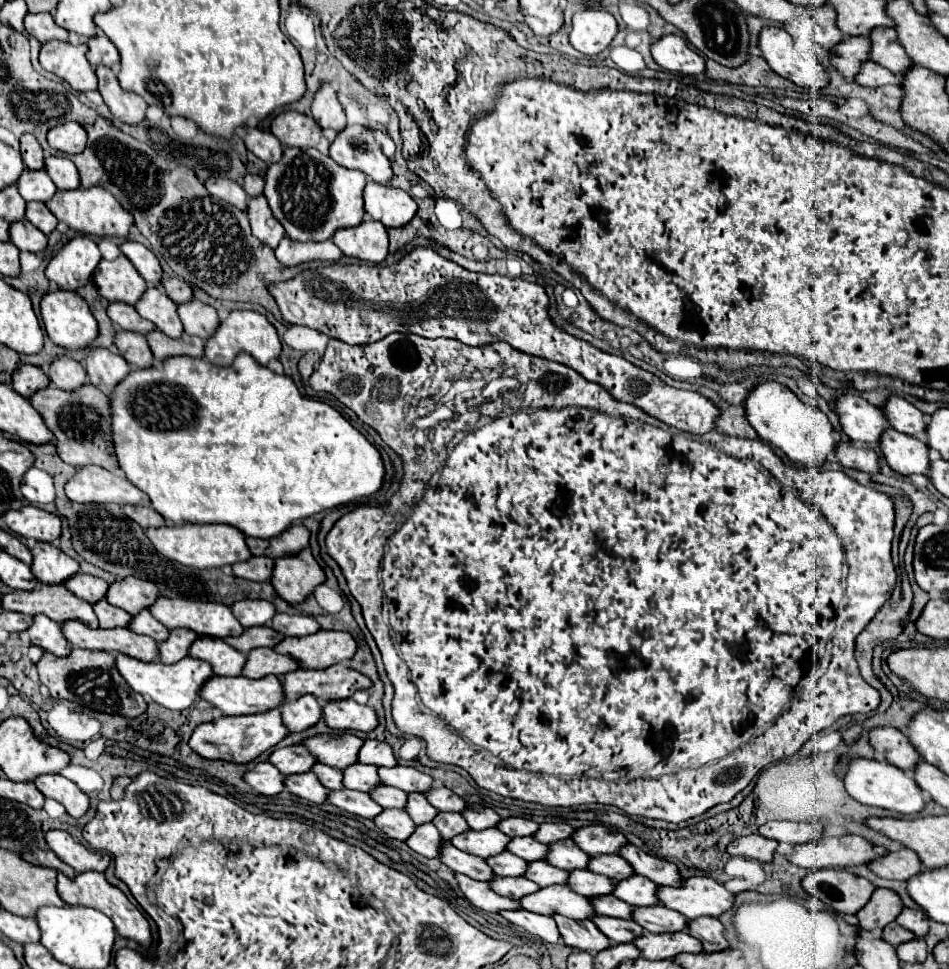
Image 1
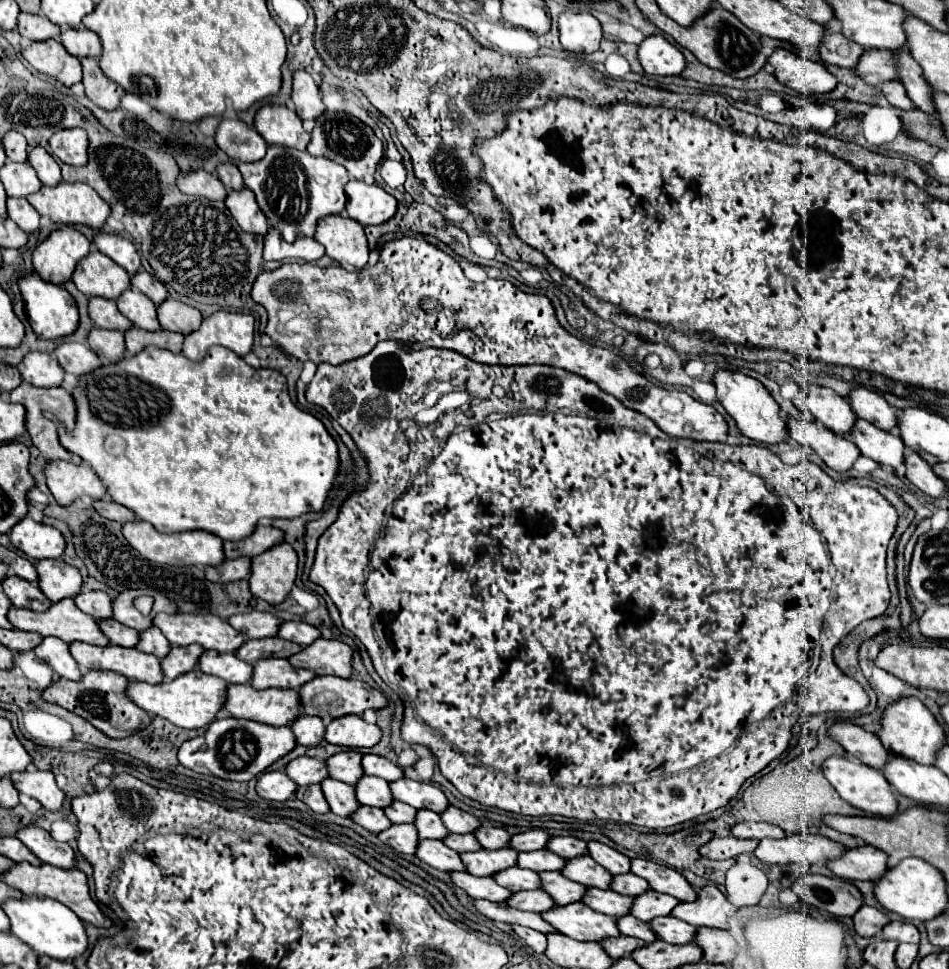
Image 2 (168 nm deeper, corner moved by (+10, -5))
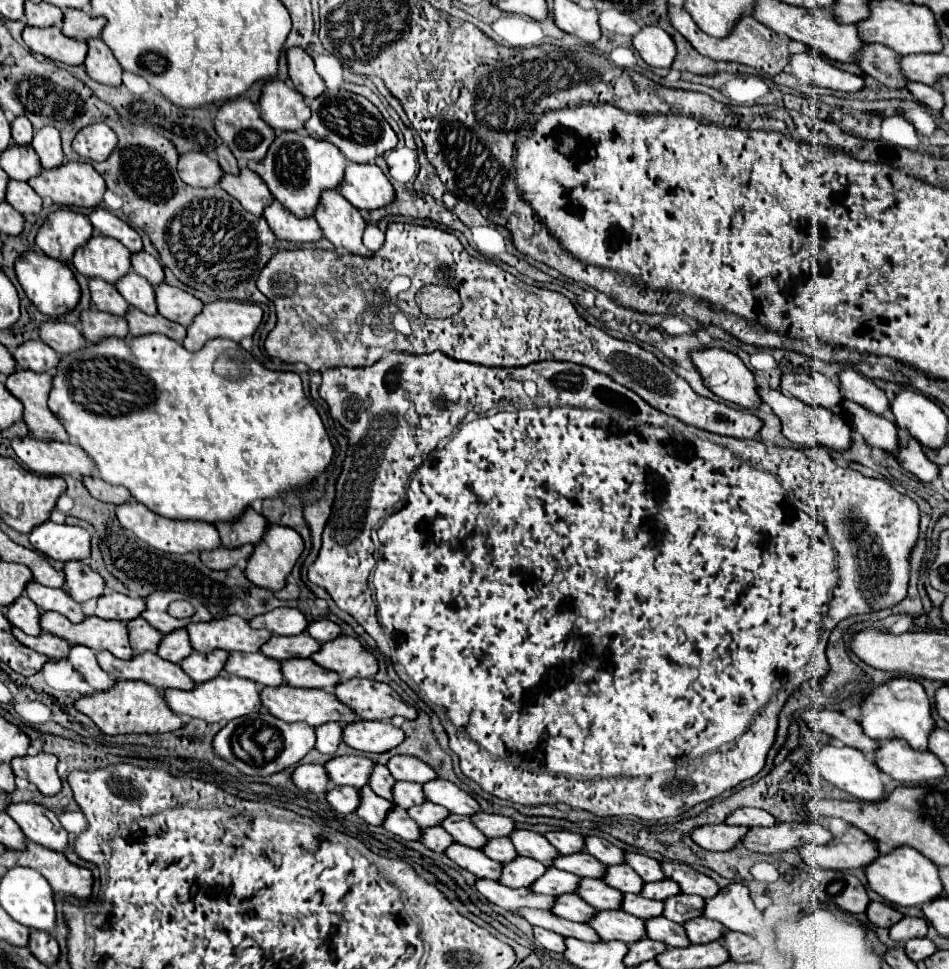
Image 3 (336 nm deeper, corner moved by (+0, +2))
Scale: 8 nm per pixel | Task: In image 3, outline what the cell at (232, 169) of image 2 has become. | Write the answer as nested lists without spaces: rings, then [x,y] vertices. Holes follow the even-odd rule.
[[[223,144],[223,148],[217,148],[217,156],[219,156],[219,164],[227,174],[237,174],[239,172],[239,164],[237,158],[233,156],[233,152]]]

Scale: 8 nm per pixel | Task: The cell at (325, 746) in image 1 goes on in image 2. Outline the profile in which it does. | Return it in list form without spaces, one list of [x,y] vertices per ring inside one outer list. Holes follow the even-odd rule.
[[[345,751],[337,753],[331,759],[327,759],[327,767],[331,771],[331,777],[349,785],[355,785],[363,777],[363,767],[361,767],[363,755],[357,751]]]

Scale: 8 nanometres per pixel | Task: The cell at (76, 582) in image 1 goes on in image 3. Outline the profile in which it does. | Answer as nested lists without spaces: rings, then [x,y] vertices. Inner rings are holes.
[[[107,592],[97,598],[95,614],[107,620],[131,620],[145,610],[143,598],[129,598],[127,594]]]

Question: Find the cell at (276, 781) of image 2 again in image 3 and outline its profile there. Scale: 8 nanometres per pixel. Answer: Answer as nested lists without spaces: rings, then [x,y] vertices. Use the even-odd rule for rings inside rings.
[[[321,764],[313,766],[297,766],[291,774],[293,784],[303,790],[303,792],[315,792],[315,794],[325,794],[329,790],[329,778],[325,778],[325,768]]]

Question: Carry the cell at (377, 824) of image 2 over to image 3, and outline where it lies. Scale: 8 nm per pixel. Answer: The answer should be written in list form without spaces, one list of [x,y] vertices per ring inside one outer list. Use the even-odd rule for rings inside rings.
[[[391,808],[381,824],[387,832],[393,832],[397,836],[401,836],[403,840],[417,840],[417,834],[419,834],[419,826],[415,820],[409,818],[409,814],[403,810],[403,808]]]

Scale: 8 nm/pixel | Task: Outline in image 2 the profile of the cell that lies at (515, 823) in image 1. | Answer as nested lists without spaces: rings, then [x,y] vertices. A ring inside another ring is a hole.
[[[531,829],[519,835],[511,837],[511,847],[515,851],[539,851],[539,849],[547,849],[547,841],[551,839],[551,835],[543,829]]]

